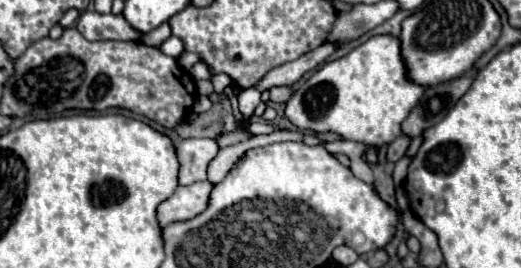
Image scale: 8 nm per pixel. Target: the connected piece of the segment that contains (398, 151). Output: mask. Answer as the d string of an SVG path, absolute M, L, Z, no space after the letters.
M400 135L398 139L394 139L390 145L388 145L388 149L386 149L386 159L388 161L398 161L398 159L402 159L404 157L404 153L406 153L406 149L408 149L408 143L410 143L410 139L408 137L404 137L404 135Z

